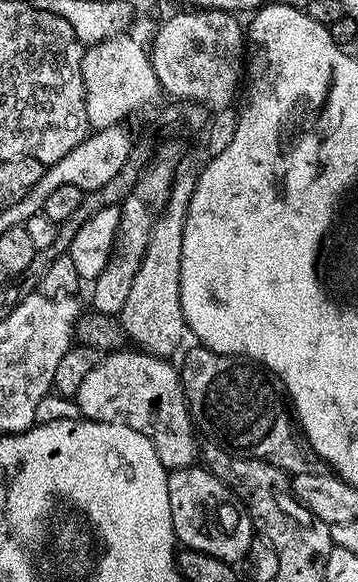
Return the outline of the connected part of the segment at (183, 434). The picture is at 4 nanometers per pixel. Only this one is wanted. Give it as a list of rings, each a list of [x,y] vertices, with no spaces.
[[[123,349],[113,353],[106,353],[99,358],[97,365],[92,369],[92,373],[88,373],[88,377],[84,377],[84,382],[80,384],[80,389],[78,390],[76,396],[76,404],[78,406],[78,414],[83,420],[89,421],[91,423],[119,423],[125,427],[131,427],[136,429],[142,434],[143,440],[149,441],[152,446],[156,449],[156,457],[160,459],[163,466],[165,466],[170,471],[179,471],[182,467],[191,466],[196,459],[196,451],[194,455],[194,430],[195,426],[192,424],[190,417],[190,412],[186,406],[186,396],[182,394],[182,380],[180,378],[179,372],[167,361],[165,358],[148,355],[144,351],[139,351],[137,349]]]

